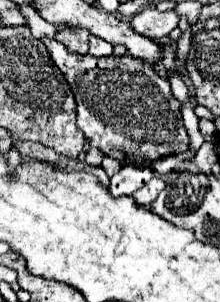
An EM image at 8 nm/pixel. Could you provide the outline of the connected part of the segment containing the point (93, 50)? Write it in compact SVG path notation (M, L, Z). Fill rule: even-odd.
M90 37L90 51L88 51L92 57L106 57L106 55L112 55L112 45L106 43L104 39L98 39L98 37Z

